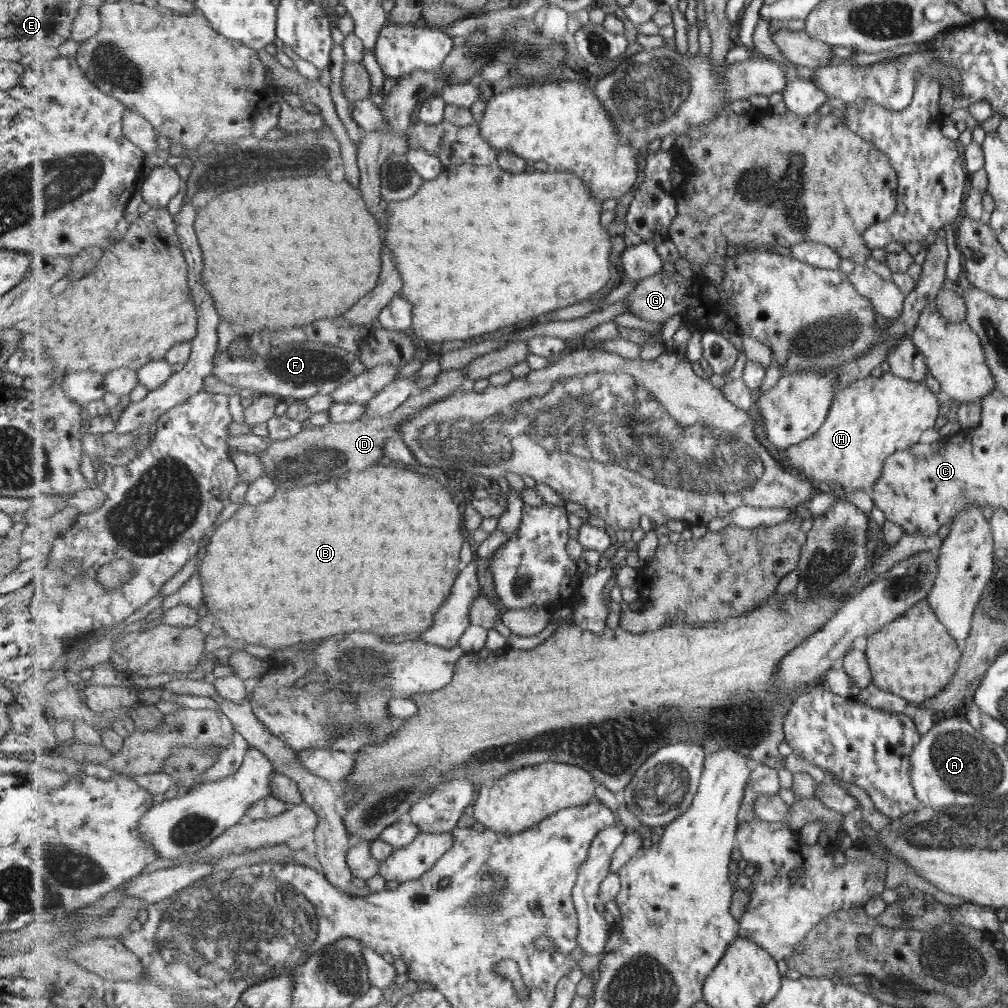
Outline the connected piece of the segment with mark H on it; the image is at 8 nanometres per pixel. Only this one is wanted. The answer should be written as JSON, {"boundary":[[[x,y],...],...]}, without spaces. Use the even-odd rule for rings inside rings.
{"boundary":[[[890,372],[882,373],[879,377],[869,375],[837,390],[828,420],[823,423],[820,430],[802,443],[785,450],[788,465],[795,467],[801,475],[813,480],[821,489],[826,489],[835,481],[841,483],[847,490],[861,488],[872,493],[877,479],[880,478],[885,459],[895,451],[903,450],[911,445],[915,446],[921,432],[931,428],[933,422],[938,420],[937,412],[939,412],[939,402],[935,394],[927,390],[924,382],[905,380],[893,376]]]}

